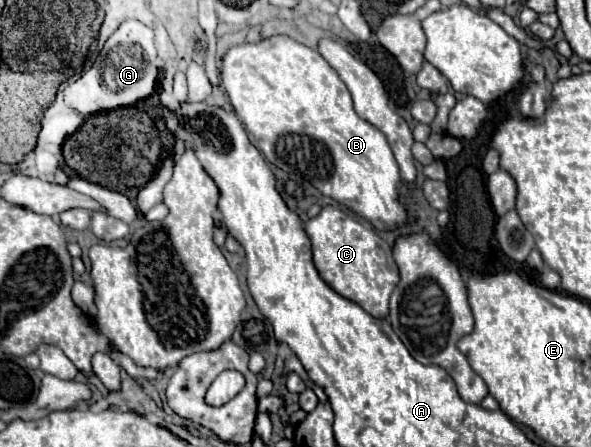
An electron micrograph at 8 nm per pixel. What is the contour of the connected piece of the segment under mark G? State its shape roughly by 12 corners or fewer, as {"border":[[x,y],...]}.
{"border":[[125,20],[65,88],[81,116],[155,90],[153,30]]}

